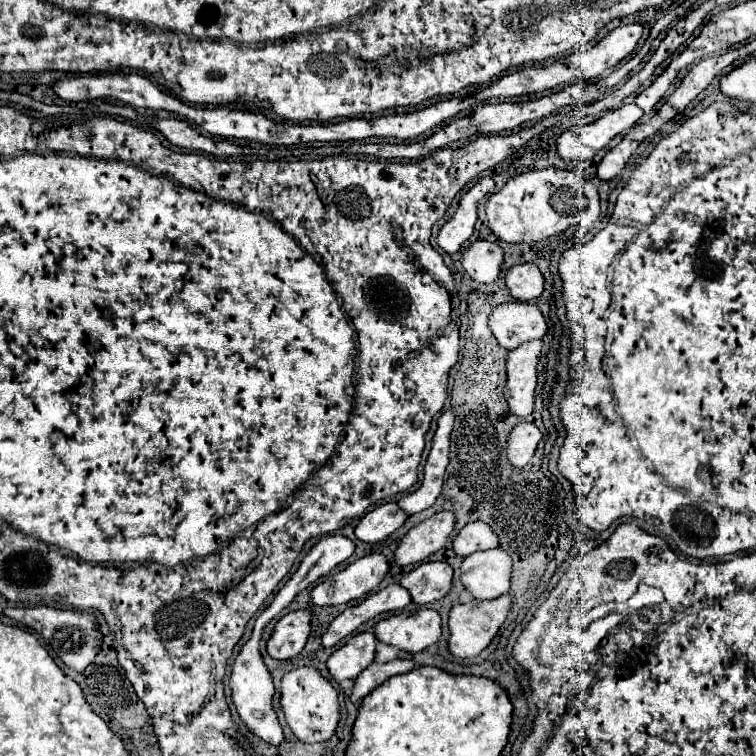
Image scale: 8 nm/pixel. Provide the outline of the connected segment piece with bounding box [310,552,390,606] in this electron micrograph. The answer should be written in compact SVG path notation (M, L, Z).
M372 552L364 558L354 560L342 572L336 572L322 580L312 592L312 604L336 606L350 600L358 600L364 594L376 590L388 572L388 560L380 552Z

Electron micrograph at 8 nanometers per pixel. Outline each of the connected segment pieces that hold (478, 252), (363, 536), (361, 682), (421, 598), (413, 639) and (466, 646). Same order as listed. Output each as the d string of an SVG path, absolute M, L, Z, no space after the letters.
M478 240L462 254L462 266L476 282L496 282L502 266L502 248L498 244Z
M396 502L380 504L358 522L356 538L360 538L362 542L368 542L368 544L382 542L386 536L396 532L406 522L406 518L408 518L408 514L404 514L404 510L400 510L400 506Z
M392 660L392 662L386 662L386 664L378 664L378 662L372 662L358 678L356 678L356 684L354 684L354 690L350 694L350 700L354 704L362 704L362 700L366 698L366 694L370 694L376 686L380 686L382 682L386 682L390 676L396 676L396 674L406 674L414 668L414 662L412 660Z
M422 562L404 574L400 584L410 592L414 604L430 604L444 598L452 588L454 570L448 562Z
M420 608L418 612L402 612L380 620L374 626L380 642L396 646L404 652L422 652L436 644L442 634L442 618L436 610Z
M504 594L496 600L472 600L468 604L454 606L450 610L450 620L448 620L448 628L450 628L448 648L450 648L450 652L460 658L478 656L492 642L492 638L498 634L510 608L512 608L512 594Z

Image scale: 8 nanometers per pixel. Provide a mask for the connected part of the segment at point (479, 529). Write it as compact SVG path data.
M484 522L466 524L454 540L454 550L460 556L470 556L478 550L490 550L496 546L500 546L500 542L498 542L494 530L488 528Z

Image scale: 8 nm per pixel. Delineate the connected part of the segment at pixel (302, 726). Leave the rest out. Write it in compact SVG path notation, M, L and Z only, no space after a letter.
M300 666L290 670L282 678L282 710L286 714L286 722L292 728L294 736L302 742L326 742L336 732L338 722L342 718L340 700L336 688L312 666Z

